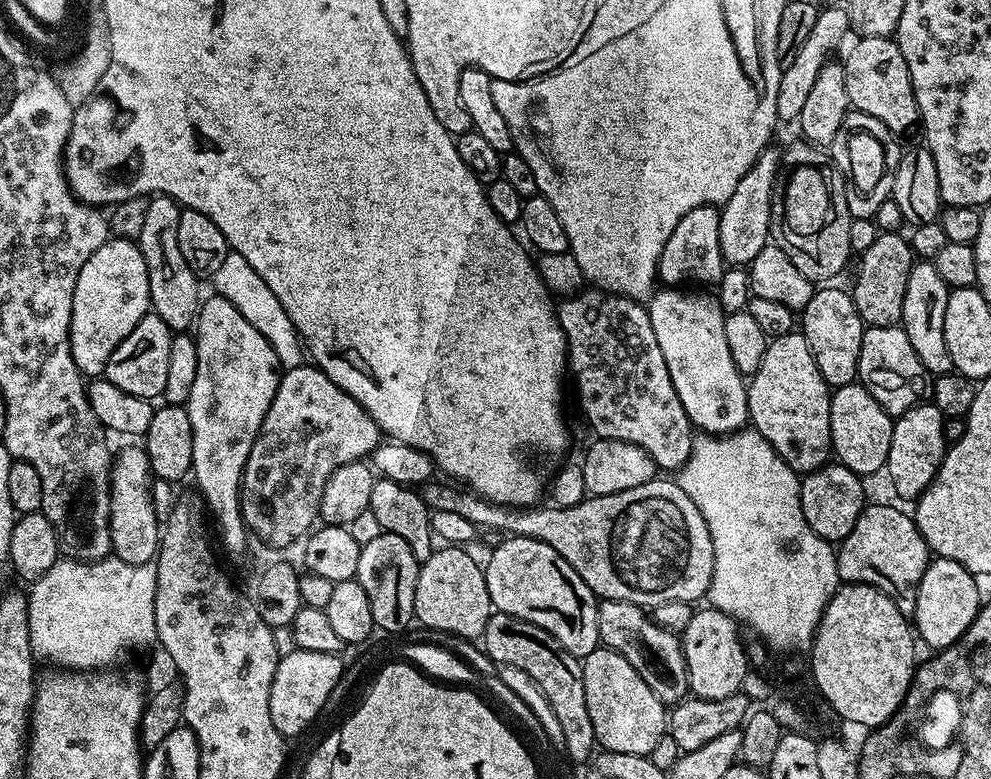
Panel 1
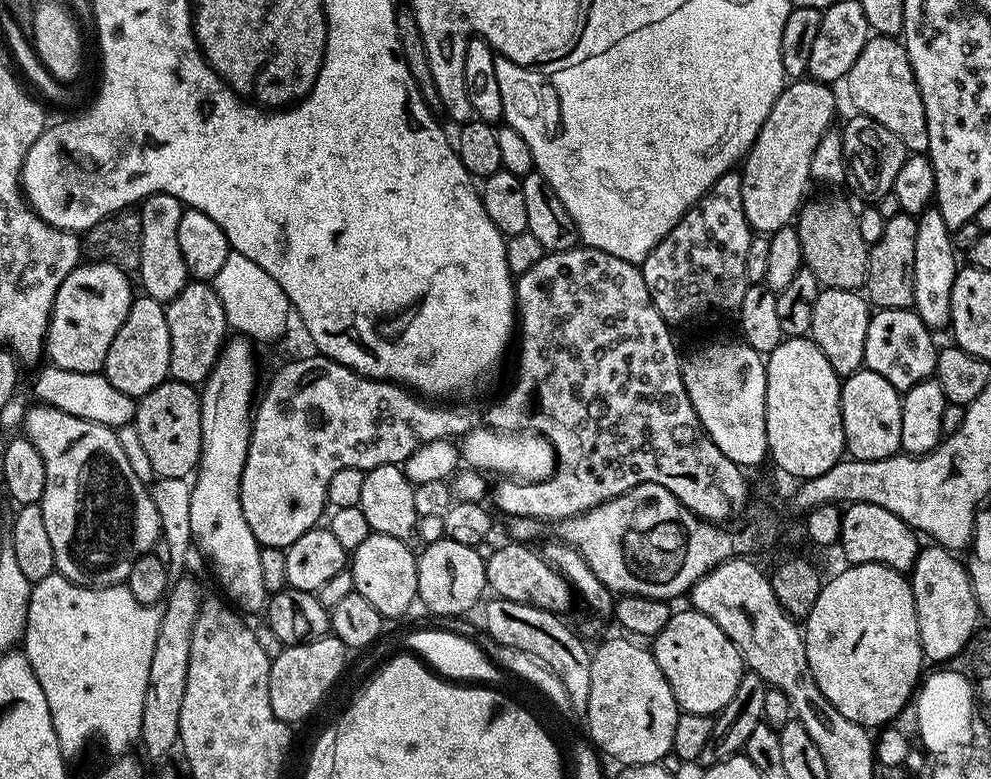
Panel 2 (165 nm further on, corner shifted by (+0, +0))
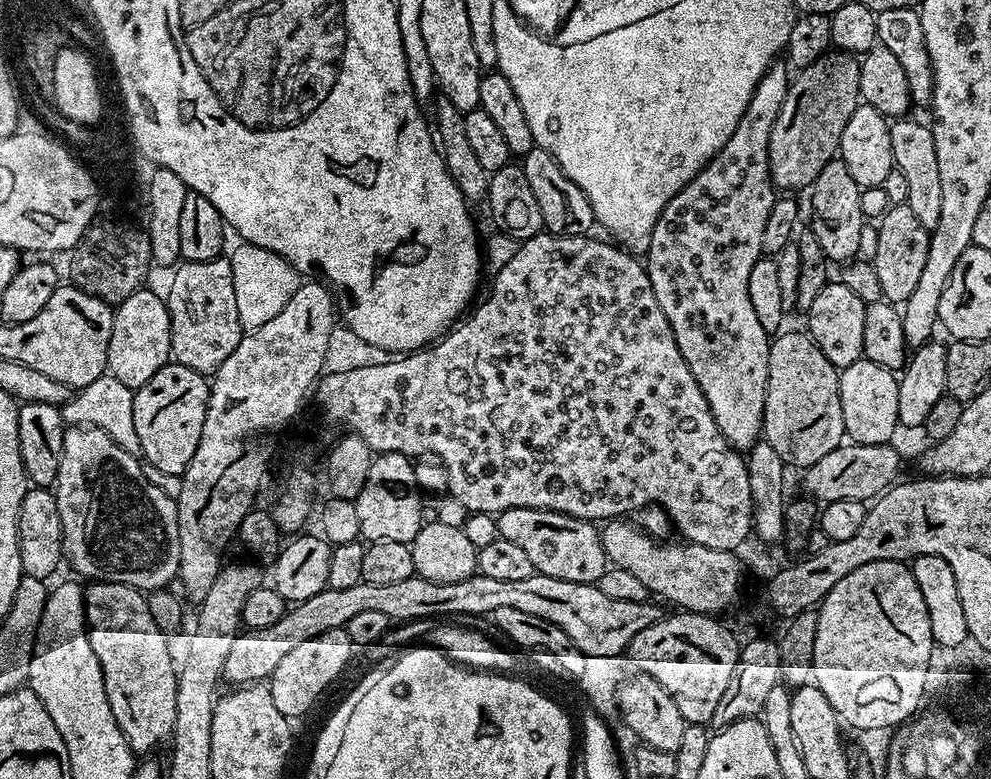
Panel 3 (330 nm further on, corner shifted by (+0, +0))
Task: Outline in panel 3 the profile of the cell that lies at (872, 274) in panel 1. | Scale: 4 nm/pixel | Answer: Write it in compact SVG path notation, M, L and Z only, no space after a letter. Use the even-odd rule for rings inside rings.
M908 204L891 205L880 217L878 227L874 265L881 282L883 299L900 306L906 298L910 298L918 277L922 275L922 266L926 266L930 229L918 222L914 210L910 210Z

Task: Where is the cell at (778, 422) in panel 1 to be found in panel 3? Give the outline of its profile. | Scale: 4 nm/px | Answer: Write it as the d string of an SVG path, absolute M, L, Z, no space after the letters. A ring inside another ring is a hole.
M803 331L786 332L768 345L768 393L762 436L778 450L785 465L797 464L797 469L803 470L845 443L840 378L838 369L818 350L811 336Z

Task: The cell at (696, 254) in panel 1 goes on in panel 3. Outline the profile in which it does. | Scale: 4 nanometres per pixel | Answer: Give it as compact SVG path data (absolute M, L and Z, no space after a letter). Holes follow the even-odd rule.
M773 62L769 65L762 74L758 86L754 86L754 94L750 98L738 126L732 131L730 138L726 138L726 146L722 146L722 150L718 150L718 154L714 154L714 158L709 164L693 180L686 182L686 186L682 186L682 190L678 190L678 194L674 194L674 198L670 198L670 202L666 202L658 222L652 227L652 237L646 249L646 257L648 256L646 271L650 278L650 286L654 290L654 298L658 298L658 306L662 306L662 314L666 314L666 322L670 322L670 330L678 342L678 350L682 350L682 358L686 362L686 366L690 366L690 374L694 374L694 378L714 414L714 422L718 422L718 430L722 430L728 443L737 450L747 450L756 445L761 439L764 426L764 403L768 393L770 333L764 329L762 322L758 322L758 314L754 314L754 306L750 303L750 270L754 270L754 262L762 259L762 230L766 230L766 218L770 218L770 206L774 206L774 202L778 198L774 191L772 175L768 170L768 147L770 146L770 130L774 130L774 122L778 118L778 110L782 106L782 102L786 102L789 83L790 68L787 63Z

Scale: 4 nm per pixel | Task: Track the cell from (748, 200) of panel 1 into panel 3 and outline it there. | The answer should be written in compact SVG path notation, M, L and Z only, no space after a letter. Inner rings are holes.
M836 50L795 73L774 130L770 130L768 170L777 189L807 189L814 183L822 174L822 166L839 153L842 130L846 130L859 100L860 60L855 55Z

